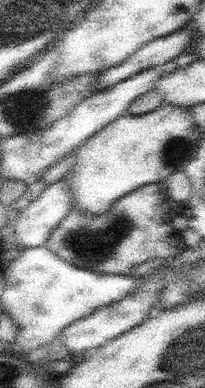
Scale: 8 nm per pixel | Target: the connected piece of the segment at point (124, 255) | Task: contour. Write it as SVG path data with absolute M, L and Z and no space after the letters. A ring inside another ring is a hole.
M158 183L121 197L107 213L91 215L71 209L47 239L47 247L65 261L107 275L129 273L147 260L179 256L187 249L183 233L173 226L171 202ZM81 253L81 255L79 255Z

